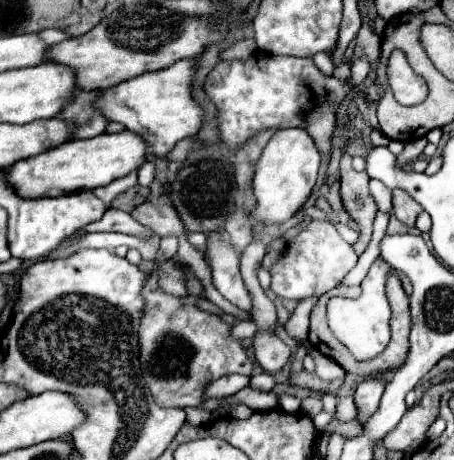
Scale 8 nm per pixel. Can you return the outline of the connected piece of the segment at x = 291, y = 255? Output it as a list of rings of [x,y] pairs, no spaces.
[[[313,220],[287,244],[287,254],[271,268],[271,290],[287,300],[321,296],[341,284],[345,274],[357,264],[357,258],[353,246],[347,244],[329,222]]]

